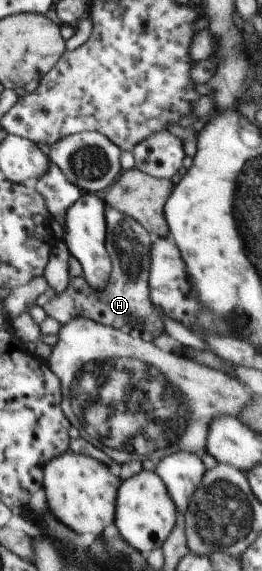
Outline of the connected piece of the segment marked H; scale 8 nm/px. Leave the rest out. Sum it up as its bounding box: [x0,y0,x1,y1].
[35,207,165,340]

